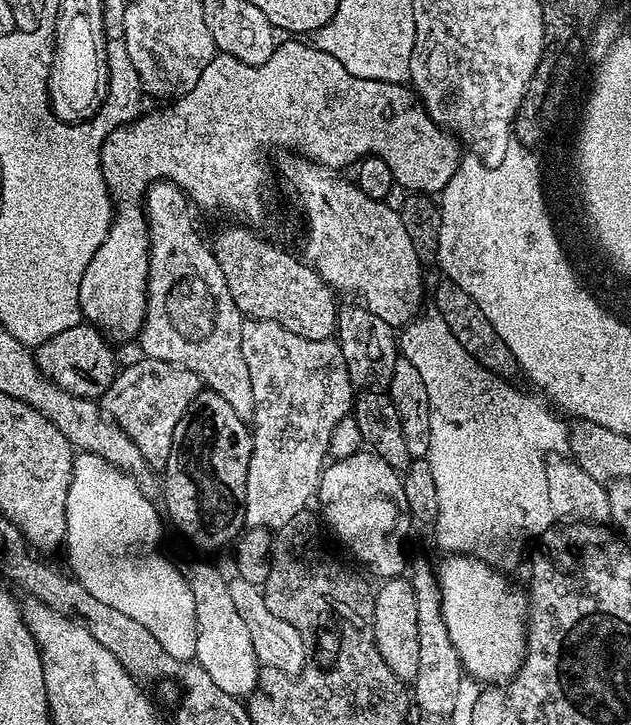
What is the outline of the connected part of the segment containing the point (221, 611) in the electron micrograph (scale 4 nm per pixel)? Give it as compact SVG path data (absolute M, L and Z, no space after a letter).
M204 568L196 577L194 575L191 577L190 583L196 607L195 663L200 664L202 670L206 670L206 674L210 674L210 678L214 678L214 686L218 686L218 690L237 698L251 696L258 687L256 679L259 678L260 672L262 673L262 665L256 656L254 642L250 638L250 630L246 626L246 622L242 622L242 614L238 614L238 610L234 608L234 598L230 598L228 593L229 581L220 580L219 574L214 569Z

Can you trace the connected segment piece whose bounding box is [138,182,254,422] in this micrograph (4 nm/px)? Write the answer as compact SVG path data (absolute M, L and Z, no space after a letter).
M160 182L148 189L146 197L146 215L148 218L148 306L144 315L144 324L141 326L138 339L140 339L140 348L145 357L150 360L161 360L177 364L183 368L188 368L194 374L198 374L201 381L211 391L217 392L226 402L230 402L234 414L242 418L245 422L251 421L254 414L254 390L250 386L250 370L246 366L246 358L242 358L242 326L244 320L238 306L235 305L234 298L231 297L230 287L226 284L226 278L223 277L222 267L216 261L213 249L206 243L202 237L196 233L196 224L192 221L193 209L190 207L190 201L177 184L171 182Z

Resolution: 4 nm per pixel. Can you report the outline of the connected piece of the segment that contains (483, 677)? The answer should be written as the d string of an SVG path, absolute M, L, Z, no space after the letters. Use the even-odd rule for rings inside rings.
M448 554L448 555L445 555L443 558L445 560L442 561L441 564L438 564L438 575L440 577L440 593L442 594L442 618L446 622L446 630L450 630L450 642L454 642L454 650L458 650L458 658L464 664L465 673L467 673L467 675L469 677L475 677L476 680L483 682L485 685L487 685L487 683L488 684L496 684L499 682L499 680L510 679L511 676L514 675L515 672L518 671L519 668L523 666L524 656L525 656L525 660L526 660L526 653L529 651L529 648L530 648L530 645L528 643L528 630L526 627L526 621L528 619L528 613L530 611L530 600L529 600L529 597L526 595L525 589L523 592L523 590L520 589L518 585L511 584L511 582L508 581L506 577L504 577L507 575L505 575L505 573L503 571L497 570L495 568L491 568L491 566L489 566L489 564L486 563L485 560L478 560L478 559L476 559L475 556L461 556L459 554Z

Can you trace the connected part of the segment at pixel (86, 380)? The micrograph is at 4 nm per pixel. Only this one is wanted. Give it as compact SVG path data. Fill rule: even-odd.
M87 322L76 324L72 329L54 334L35 349L36 365L40 367L43 376L52 381L56 387L84 400L99 401L108 393L118 375L116 356L103 336L105 335L98 328Z

